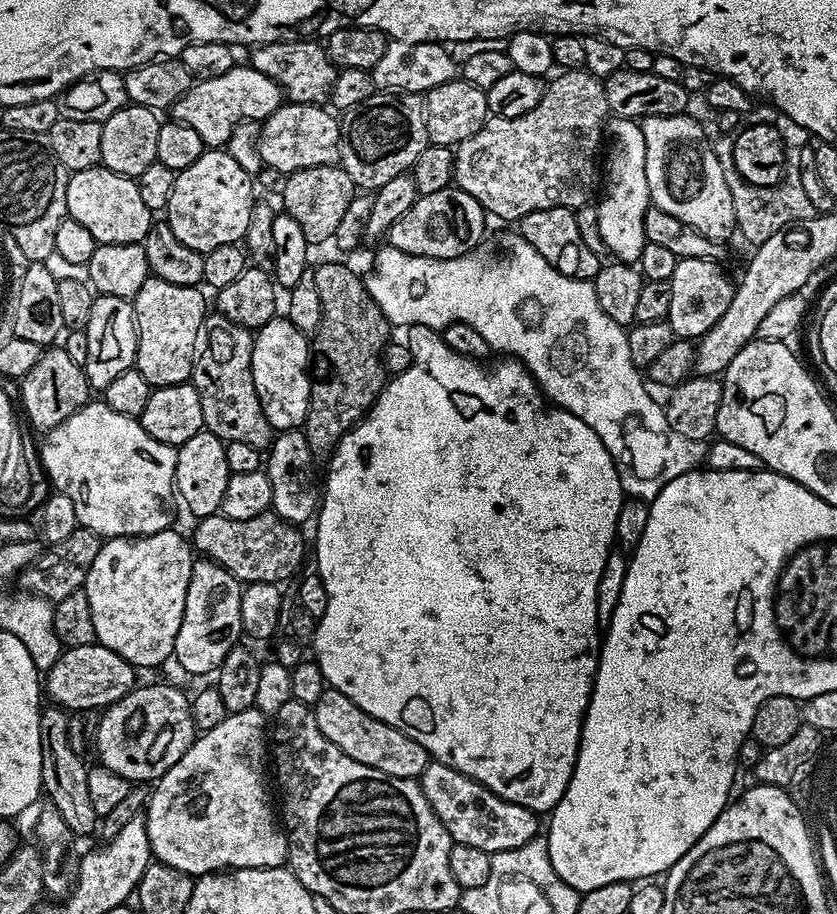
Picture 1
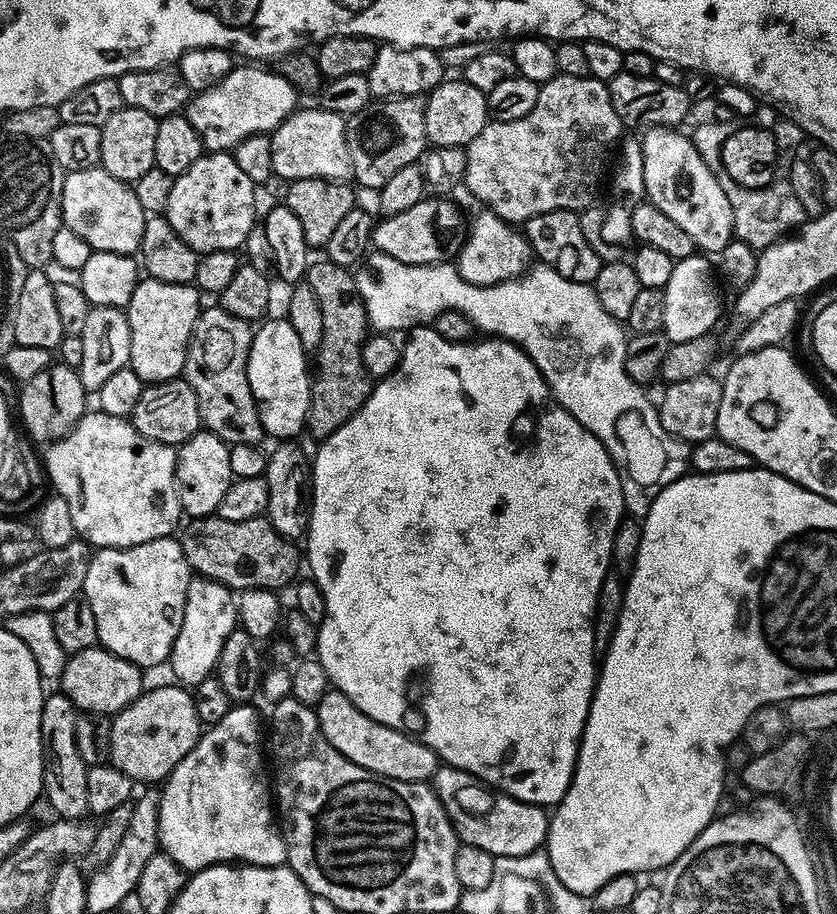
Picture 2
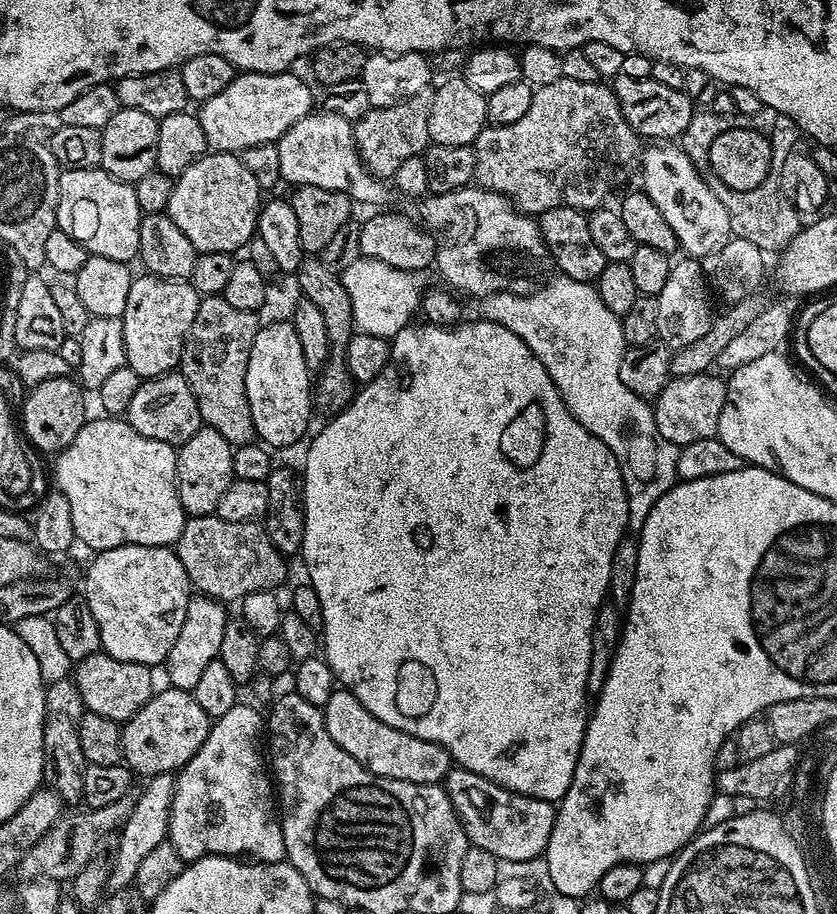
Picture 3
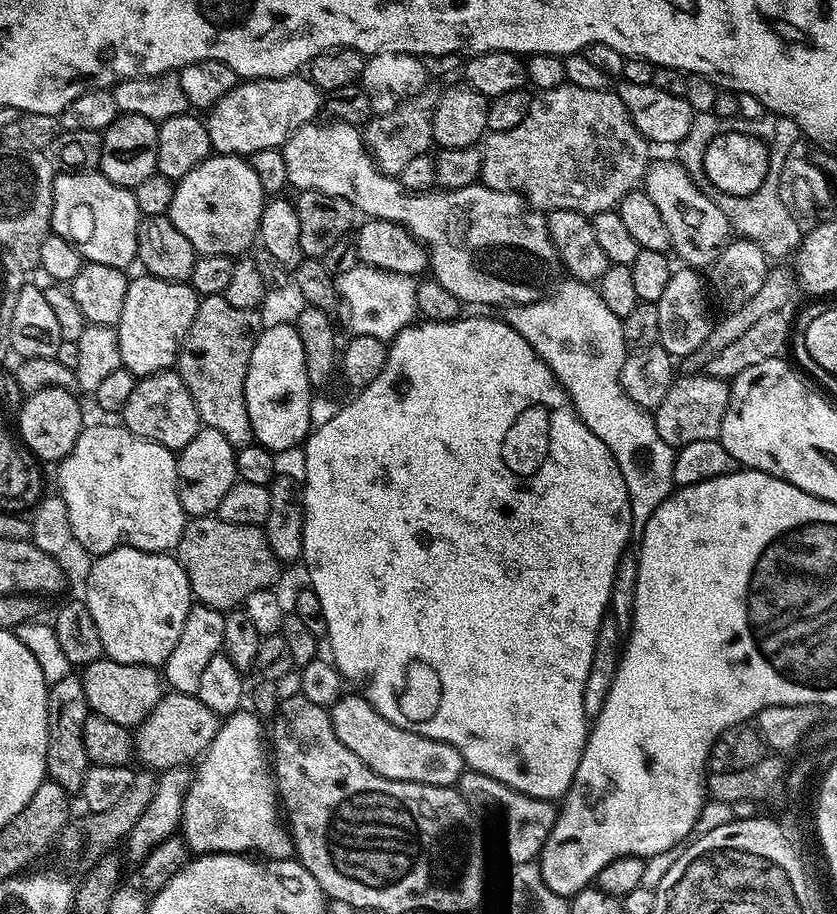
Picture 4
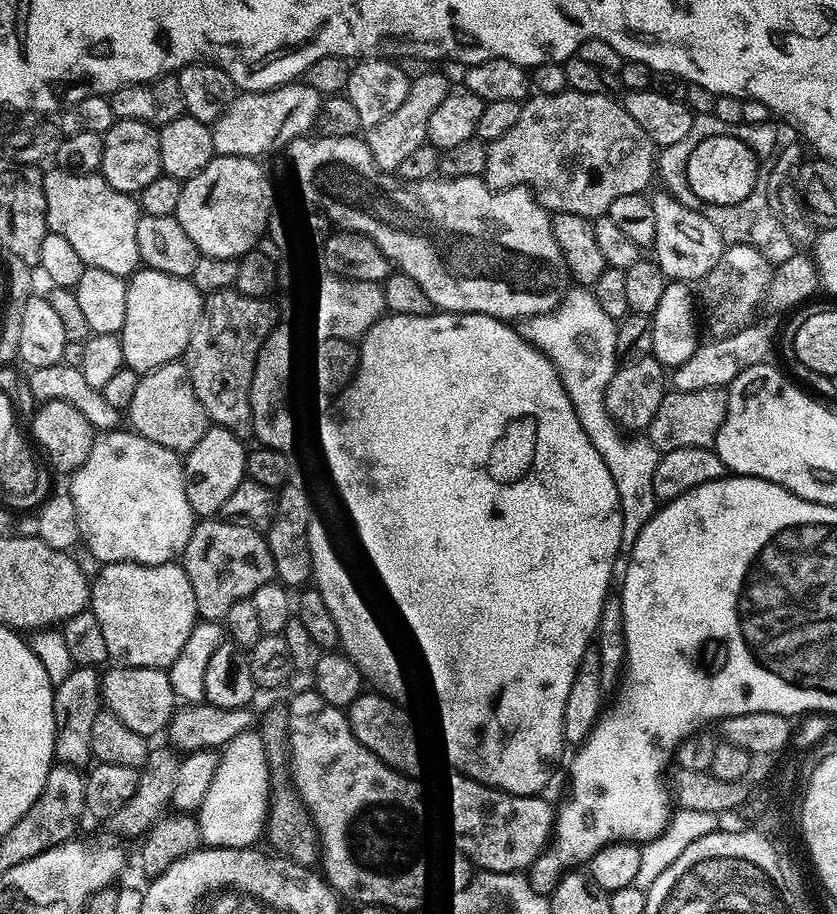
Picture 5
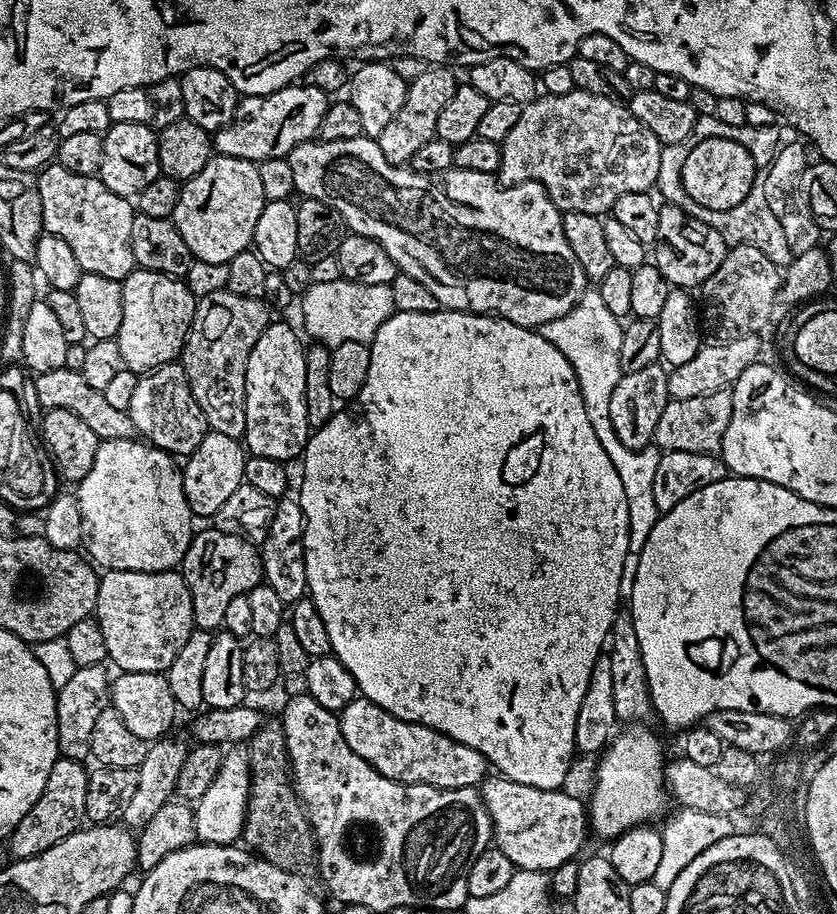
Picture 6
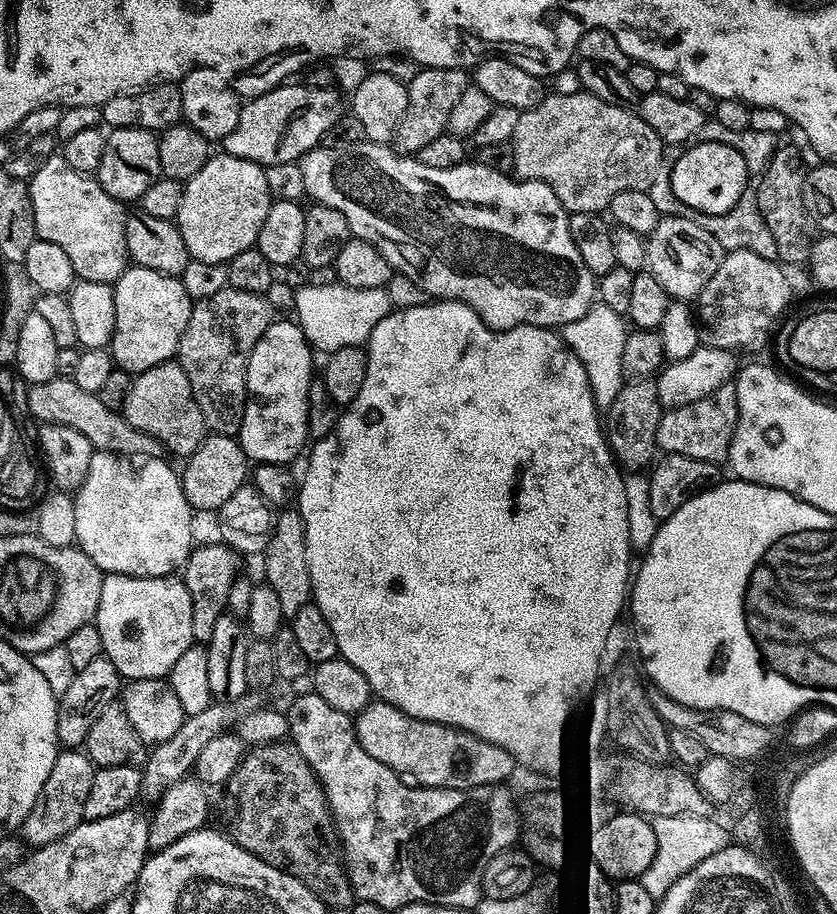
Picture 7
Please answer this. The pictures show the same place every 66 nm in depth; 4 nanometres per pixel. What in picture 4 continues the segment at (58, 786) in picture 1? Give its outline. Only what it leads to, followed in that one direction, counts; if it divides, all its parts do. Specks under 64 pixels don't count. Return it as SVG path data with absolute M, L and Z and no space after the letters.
M69 674L48 689L48 736L46 750L47 777L59 784L69 794L79 793L82 778L90 767L82 741L82 728L90 715L86 702L83 679Z

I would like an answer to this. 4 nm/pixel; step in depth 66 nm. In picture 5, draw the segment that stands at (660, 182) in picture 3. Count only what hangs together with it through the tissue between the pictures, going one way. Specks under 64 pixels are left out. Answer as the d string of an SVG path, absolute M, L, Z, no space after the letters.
M669 194L653 195L651 201L656 219L654 261L669 281L703 281L704 276L718 266L718 258L722 258L726 247L718 226L699 207L688 208L685 202Z

